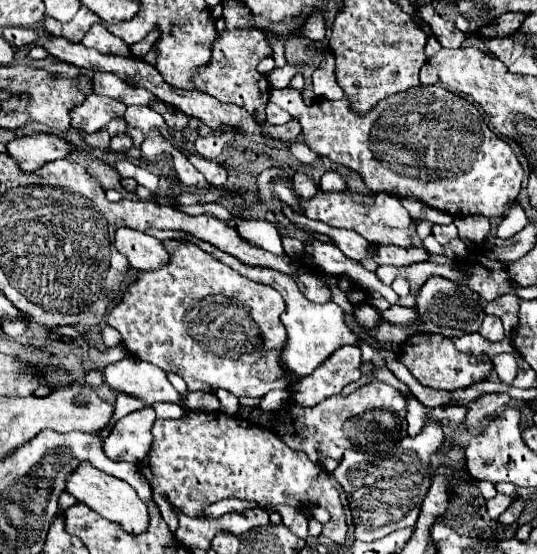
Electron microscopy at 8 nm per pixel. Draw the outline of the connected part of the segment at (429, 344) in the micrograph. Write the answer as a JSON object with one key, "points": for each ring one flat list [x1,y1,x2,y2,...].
{"points":[[415,335,409,337,401,349,399,361,411,371,411,375,425,387,431,389,445,389,445,391,455,391,455,389,467,389,473,383,481,383,489,377,491,373,491,359,487,355,469,355,461,353,455,349,453,341,449,337,441,335]]}

